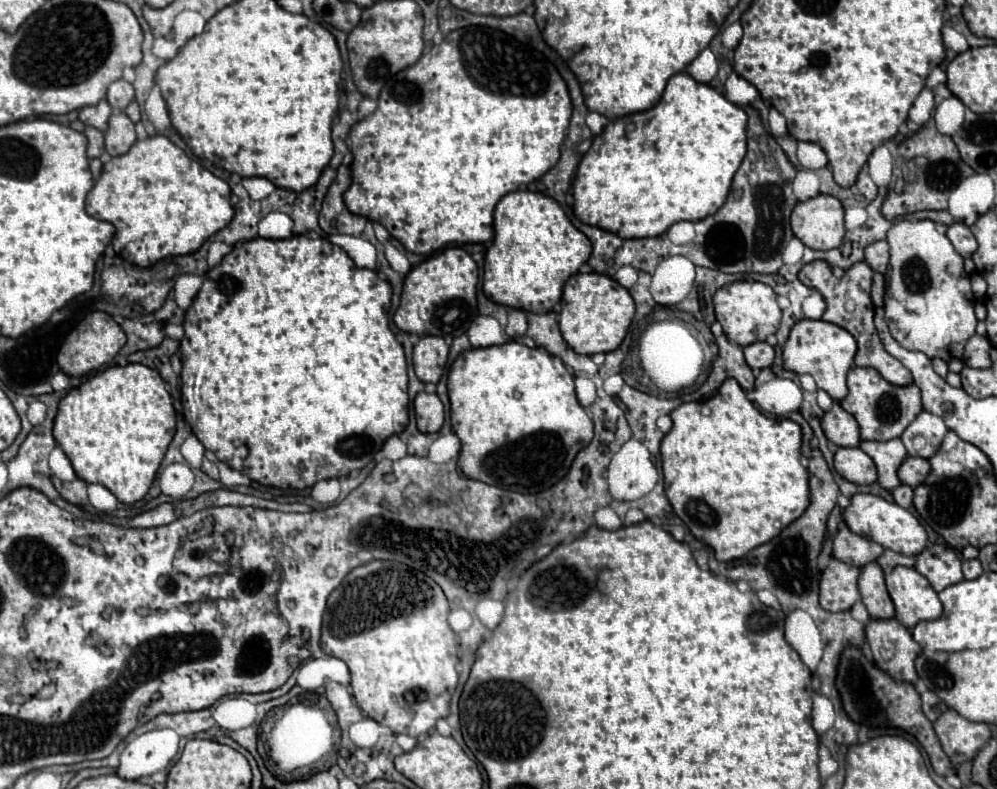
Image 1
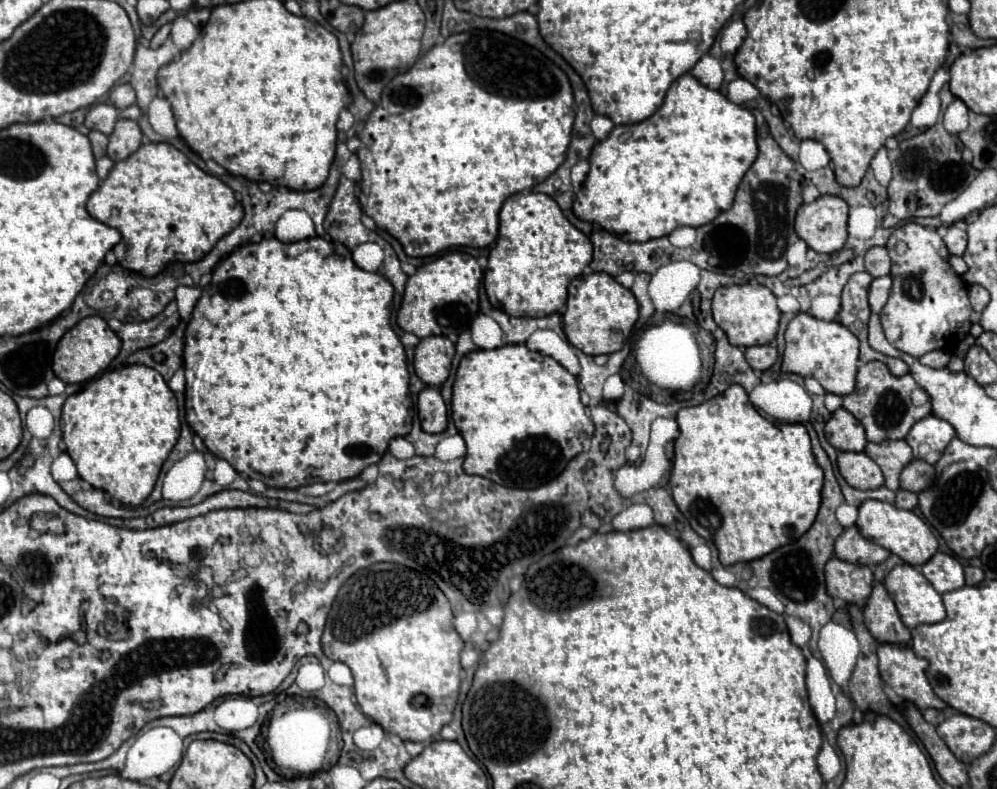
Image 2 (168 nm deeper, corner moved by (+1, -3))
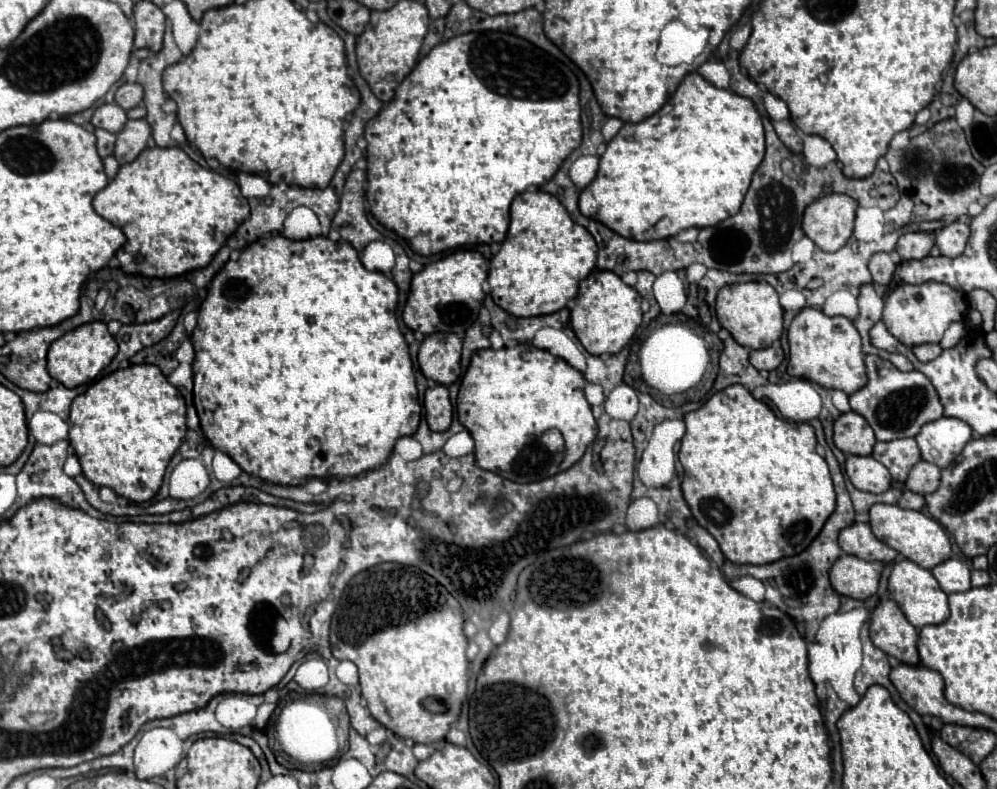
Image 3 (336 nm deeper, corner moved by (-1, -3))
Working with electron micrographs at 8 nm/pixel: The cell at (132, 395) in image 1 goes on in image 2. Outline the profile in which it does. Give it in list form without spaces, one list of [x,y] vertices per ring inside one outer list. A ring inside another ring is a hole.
[[[132,364],[124,366],[122,370],[104,372],[96,380],[90,380],[80,392],[68,396],[64,402],[60,428],[66,454],[74,460],[78,476],[94,488],[108,492],[112,498],[118,498],[122,504],[138,506],[150,496],[162,464],[180,436],[178,402],[164,378],[154,368]]]

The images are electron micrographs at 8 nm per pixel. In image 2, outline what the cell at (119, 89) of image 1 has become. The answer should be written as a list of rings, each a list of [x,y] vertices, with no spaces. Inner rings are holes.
[[[120,84],[120,86],[116,86],[116,88],[110,90],[110,102],[112,102],[118,110],[128,108],[128,106],[132,106],[132,104],[136,102],[136,92],[132,90],[130,84]]]

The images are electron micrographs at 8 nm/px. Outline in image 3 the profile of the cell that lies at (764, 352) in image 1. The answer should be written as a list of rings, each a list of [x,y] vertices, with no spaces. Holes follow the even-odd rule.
[[[768,346],[762,350],[752,350],[750,352],[750,364],[756,370],[774,370],[780,366],[780,362],[784,360],[784,352],[780,346]]]

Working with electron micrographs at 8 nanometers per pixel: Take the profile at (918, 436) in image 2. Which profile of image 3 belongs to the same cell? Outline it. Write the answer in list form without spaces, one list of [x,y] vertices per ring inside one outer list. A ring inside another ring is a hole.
[[[942,416],[922,426],[922,430],[916,436],[916,442],[922,460],[936,464],[938,468],[946,468],[962,452],[970,438],[972,430],[966,422]]]

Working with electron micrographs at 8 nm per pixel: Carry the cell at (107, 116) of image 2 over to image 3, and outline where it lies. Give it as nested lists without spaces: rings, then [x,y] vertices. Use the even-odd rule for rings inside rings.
[[[102,104],[100,108],[96,108],[90,122],[94,128],[104,128],[112,134],[118,134],[126,120],[126,110],[122,110],[118,104]]]

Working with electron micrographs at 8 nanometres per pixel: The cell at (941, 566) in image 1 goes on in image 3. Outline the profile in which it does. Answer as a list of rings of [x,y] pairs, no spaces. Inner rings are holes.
[[[950,557],[934,566],[930,572],[946,594],[970,590],[970,567],[964,559]]]

